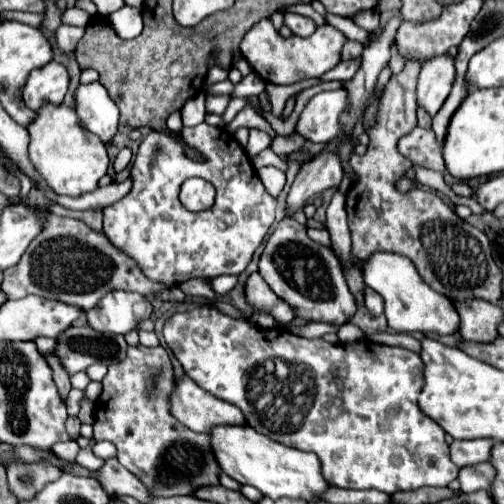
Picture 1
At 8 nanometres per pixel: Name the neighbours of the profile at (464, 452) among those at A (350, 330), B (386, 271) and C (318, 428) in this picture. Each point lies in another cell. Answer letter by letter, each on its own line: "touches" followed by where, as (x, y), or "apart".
A: apart
B: apart
C: touches (451, 459)

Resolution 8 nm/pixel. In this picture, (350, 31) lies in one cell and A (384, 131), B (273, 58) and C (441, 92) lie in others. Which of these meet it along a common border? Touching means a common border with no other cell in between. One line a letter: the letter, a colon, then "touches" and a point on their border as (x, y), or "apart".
A: apart
B: touches (338, 30)
C: apart

